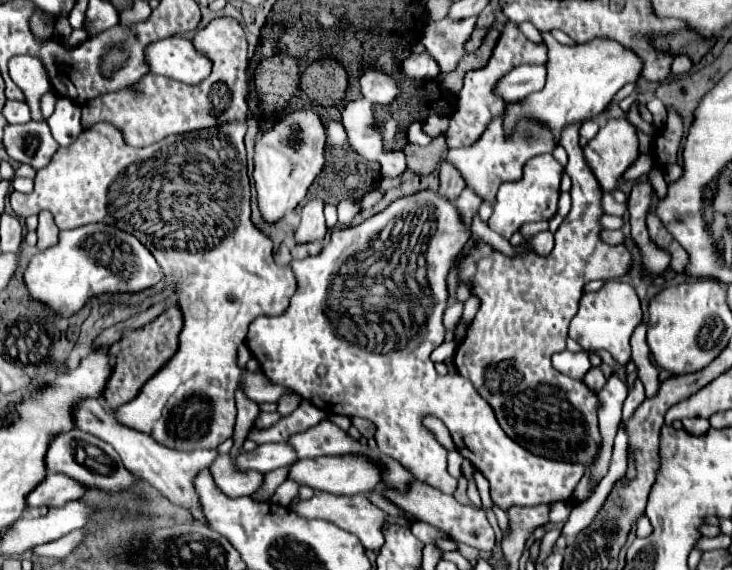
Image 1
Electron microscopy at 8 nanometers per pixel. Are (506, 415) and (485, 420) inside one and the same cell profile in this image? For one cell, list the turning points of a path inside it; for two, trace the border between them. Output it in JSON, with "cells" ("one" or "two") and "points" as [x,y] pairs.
{"cells":"two","points":[[471,384],[479,393],[479,396],[484,398],[493,409],[495,418],[503,432],[511,440],[519,444],[519,446],[527,449]]}

